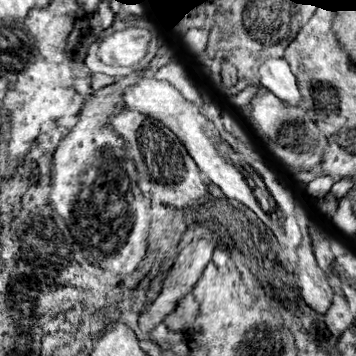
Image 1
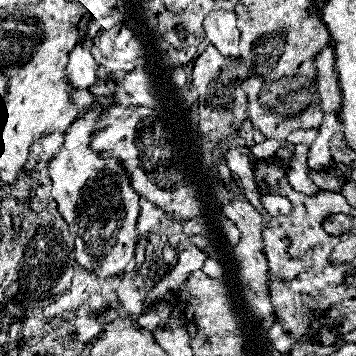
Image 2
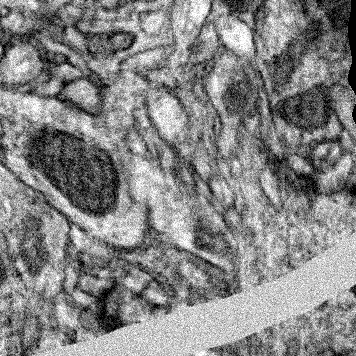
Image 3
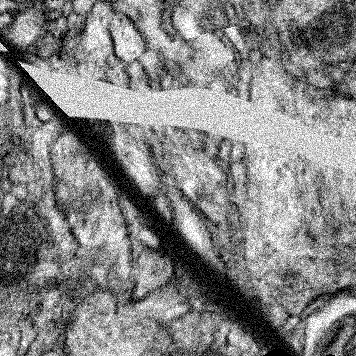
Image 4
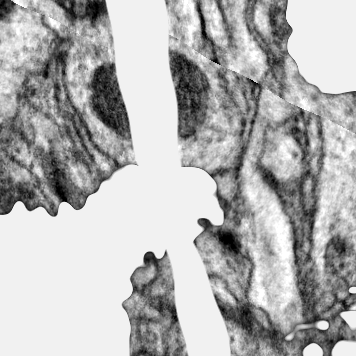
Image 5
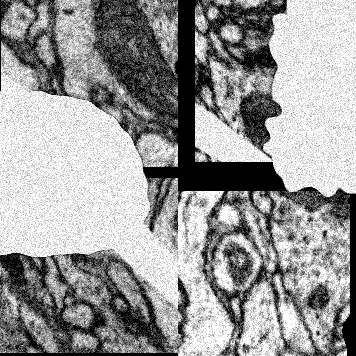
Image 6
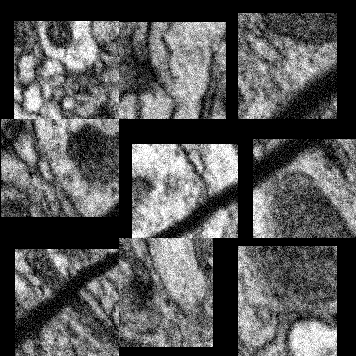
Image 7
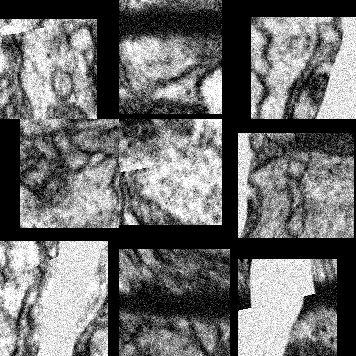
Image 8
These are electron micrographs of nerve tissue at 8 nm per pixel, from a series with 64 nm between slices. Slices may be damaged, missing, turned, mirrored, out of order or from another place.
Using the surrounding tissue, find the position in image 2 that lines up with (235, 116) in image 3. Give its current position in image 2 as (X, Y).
(212, 109)

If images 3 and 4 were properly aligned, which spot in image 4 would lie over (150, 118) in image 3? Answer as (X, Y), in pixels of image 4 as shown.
(117, 56)

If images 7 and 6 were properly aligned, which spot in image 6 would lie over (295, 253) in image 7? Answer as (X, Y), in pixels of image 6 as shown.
(140, 65)

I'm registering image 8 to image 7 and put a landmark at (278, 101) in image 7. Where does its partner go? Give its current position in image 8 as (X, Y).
(288, 215)

